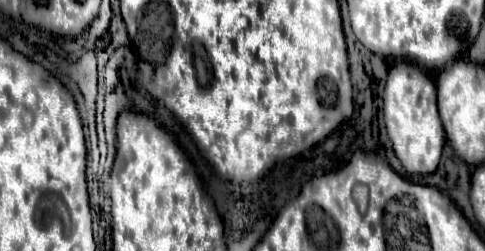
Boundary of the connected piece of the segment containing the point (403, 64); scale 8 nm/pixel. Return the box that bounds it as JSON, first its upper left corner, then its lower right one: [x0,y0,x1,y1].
[384,61,446,173]

